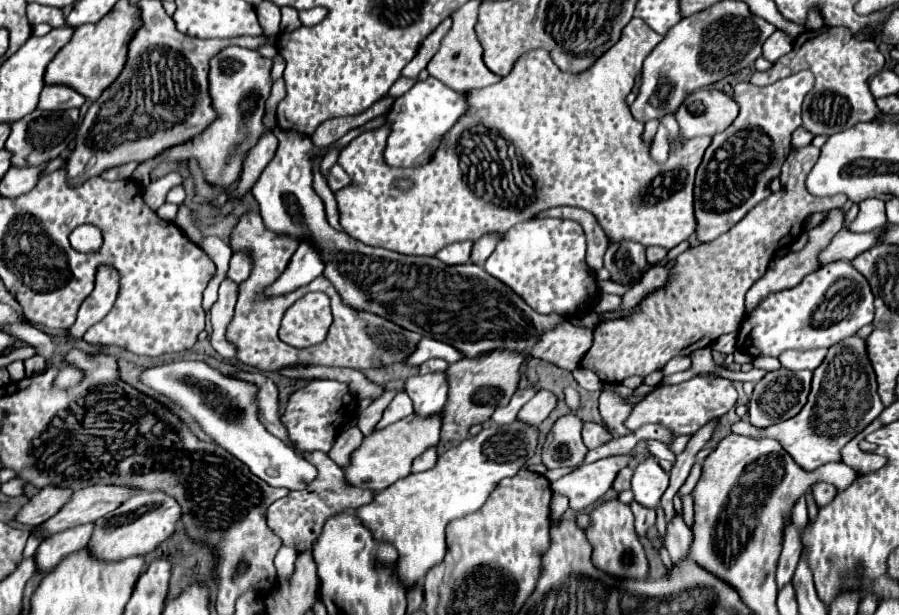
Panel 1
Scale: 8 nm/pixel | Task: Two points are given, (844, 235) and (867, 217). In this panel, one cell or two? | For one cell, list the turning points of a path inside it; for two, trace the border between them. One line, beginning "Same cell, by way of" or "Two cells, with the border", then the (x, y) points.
Two cells, with the border (859, 204), (860, 211), (858, 211), (858, 216), (848, 225), (848, 231), (862, 234), (882, 229)

